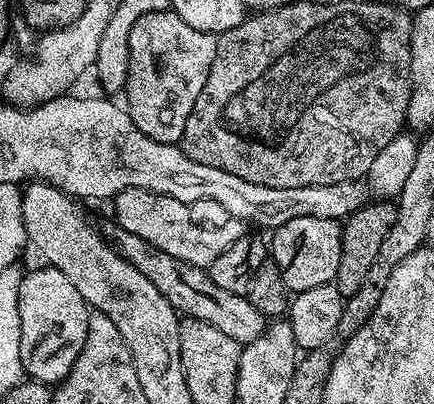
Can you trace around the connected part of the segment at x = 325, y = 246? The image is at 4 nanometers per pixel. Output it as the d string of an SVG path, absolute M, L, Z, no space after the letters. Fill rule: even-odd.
M291 218L291 222L283 222L283 226L272 229L271 260L274 260L275 271L283 274L283 282L290 293L296 294L303 290L311 290L311 286L332 284L337 279L339 256L341 254L342 225L327 218Z

